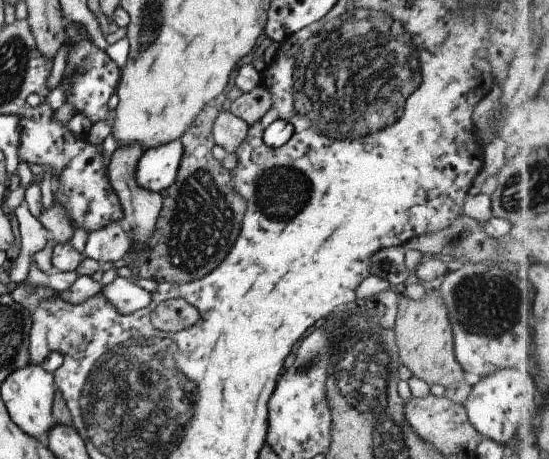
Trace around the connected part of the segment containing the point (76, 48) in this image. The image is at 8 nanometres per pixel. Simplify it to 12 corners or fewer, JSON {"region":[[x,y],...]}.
{"region":[[67,21],[64,102],[106,119],[121,68]]}

